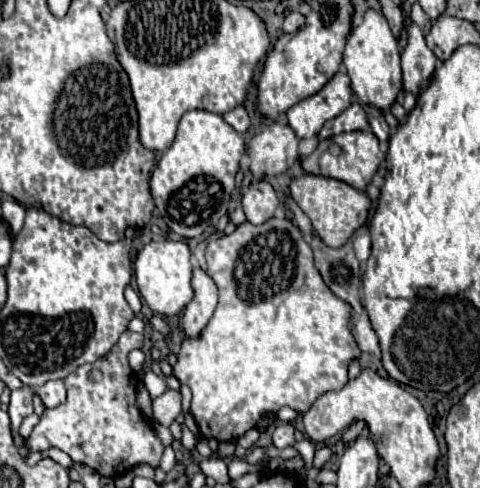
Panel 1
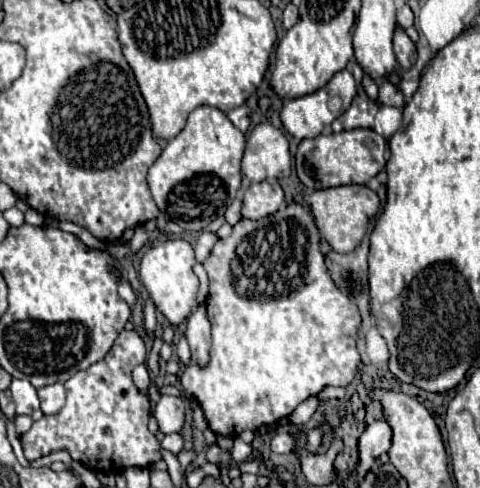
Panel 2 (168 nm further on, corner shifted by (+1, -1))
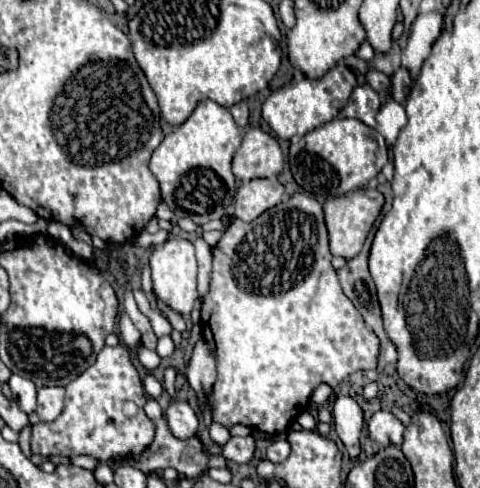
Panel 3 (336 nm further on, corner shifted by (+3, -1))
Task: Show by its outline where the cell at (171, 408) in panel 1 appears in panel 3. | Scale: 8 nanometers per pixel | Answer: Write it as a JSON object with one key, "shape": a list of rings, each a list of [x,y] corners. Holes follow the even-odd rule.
{"shape":[[[171,401],[169,409],[165,411],[165,419],[167,419],[171,433],[177,439],[191,439],[197,433],[199,419],[197,419],[197,415],[195,415],[195,411],[191,409],[189,403]]]}

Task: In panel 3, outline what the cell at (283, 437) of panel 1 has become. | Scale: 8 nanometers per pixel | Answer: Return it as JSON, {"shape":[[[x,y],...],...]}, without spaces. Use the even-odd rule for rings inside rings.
{"shape":[[[284,438],[274,440],[273,445],[267,447],[267,459],[273,463],[283,463],[289,457],[289,453],[291,453],[291,449]]]}

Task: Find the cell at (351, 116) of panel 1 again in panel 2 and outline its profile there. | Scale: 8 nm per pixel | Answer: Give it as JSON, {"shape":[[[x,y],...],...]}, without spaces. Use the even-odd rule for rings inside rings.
{"shape":[[[357,95],[357,97],[353,99],[351,107],[349,107],[345,113],[341,113],[341,115],[331,123],[331,129],[333,129],[335,133],[359,129],[359,127],[371,129],[377,109],[379,109],[379,107],[377,107],[369,97],[359,97],[359,95]]]}

